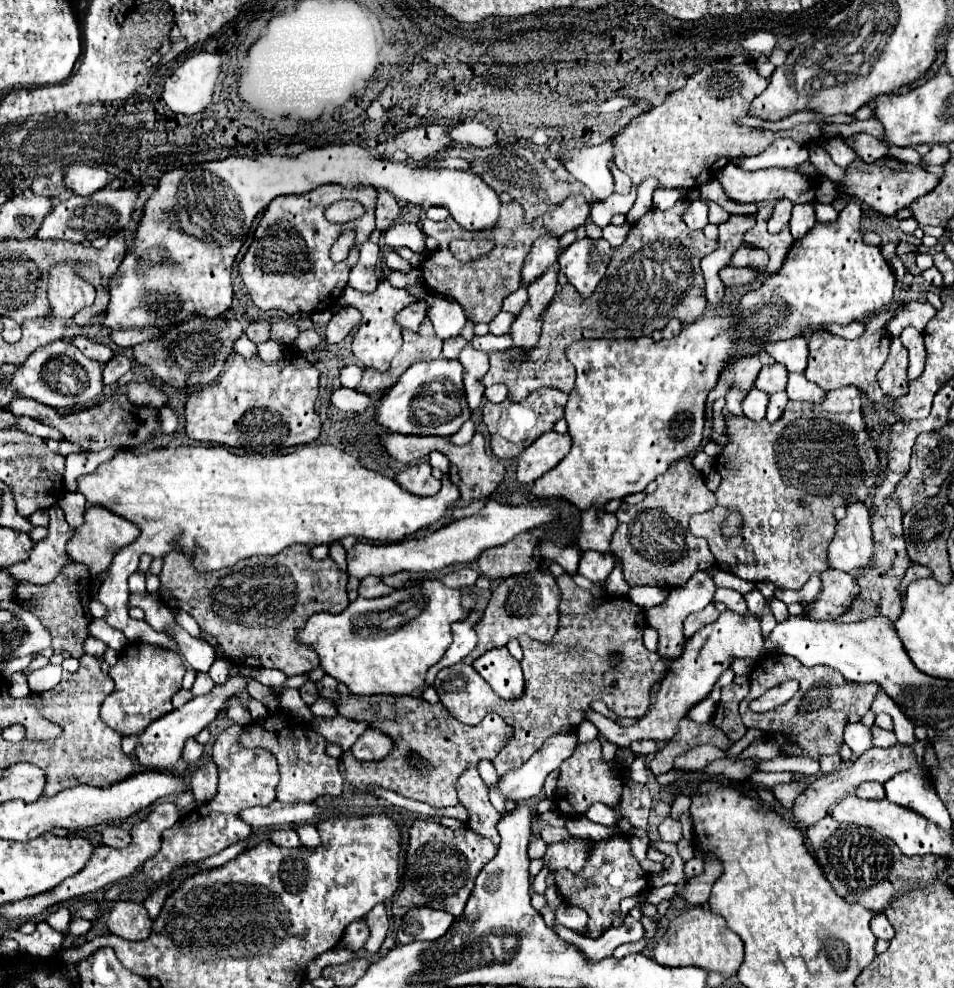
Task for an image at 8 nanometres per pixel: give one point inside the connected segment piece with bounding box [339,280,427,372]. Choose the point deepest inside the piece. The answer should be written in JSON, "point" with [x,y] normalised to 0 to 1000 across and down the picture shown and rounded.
{"point":[396,343]}

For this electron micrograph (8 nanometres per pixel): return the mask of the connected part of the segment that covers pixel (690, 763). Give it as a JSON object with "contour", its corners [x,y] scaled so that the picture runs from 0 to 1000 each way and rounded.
{"contour":[[[743,753],[729,755],[729,757],[724,757],[722,761],[714,763],[708,769],[708,777],[712,777],[712,779],[724,779],[726,781],[726,779],[733,779],[733,777],[741,775],[743,771],[747,771],[752,767],[760,767],[760,765],[762,763],[758,759],[754,759],[754,757],[749,757],[749,755],[743,755]]]}

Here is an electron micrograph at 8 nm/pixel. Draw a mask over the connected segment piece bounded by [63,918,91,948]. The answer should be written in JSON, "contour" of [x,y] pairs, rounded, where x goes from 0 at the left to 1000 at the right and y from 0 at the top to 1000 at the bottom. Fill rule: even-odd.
{"contour":[[[74,931],[74,937],[72,937],[72,945],[66,949],[66,960],[77,960],[77,951],[83,949],[83,947],[89,947],[95,939],[95,933],[93,931]]]}

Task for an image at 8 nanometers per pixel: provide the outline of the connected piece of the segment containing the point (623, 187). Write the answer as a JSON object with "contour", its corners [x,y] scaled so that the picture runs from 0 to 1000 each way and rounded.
{"contour":[[[645,166],[640,168],[640,174],[643,174],[643,180],[645,180],[645,194],[659,196],[659,192],[661,192],[661,180],[657,180],[657,176],[653,176]]]}

